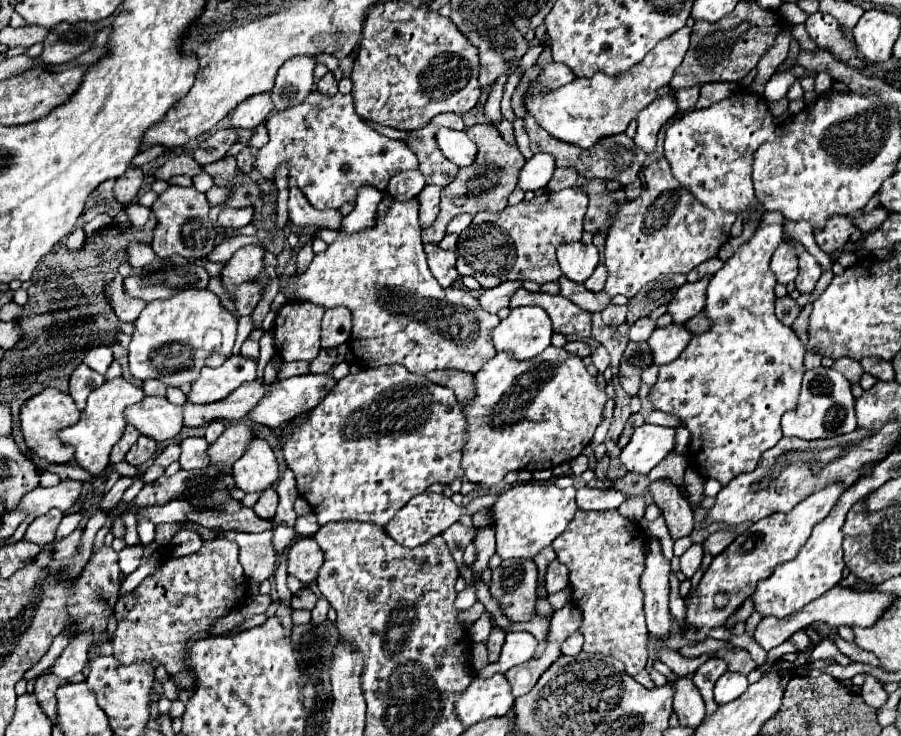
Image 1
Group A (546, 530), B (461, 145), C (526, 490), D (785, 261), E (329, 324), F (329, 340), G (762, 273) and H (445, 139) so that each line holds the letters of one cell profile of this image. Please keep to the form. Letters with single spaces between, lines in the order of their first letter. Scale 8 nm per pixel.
A C
B H
D
E F
G

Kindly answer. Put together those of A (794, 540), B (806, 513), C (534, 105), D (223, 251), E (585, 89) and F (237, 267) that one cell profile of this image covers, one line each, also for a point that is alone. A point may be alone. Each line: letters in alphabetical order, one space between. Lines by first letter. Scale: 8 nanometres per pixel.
A B
C E
D
F

